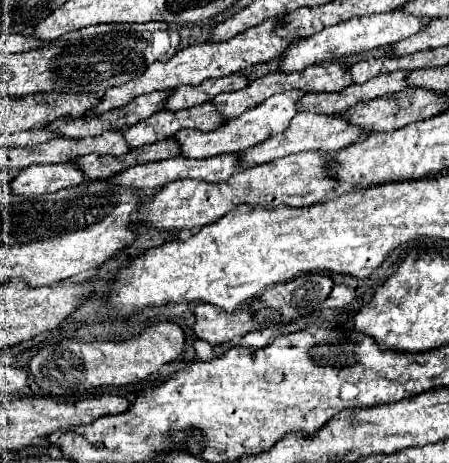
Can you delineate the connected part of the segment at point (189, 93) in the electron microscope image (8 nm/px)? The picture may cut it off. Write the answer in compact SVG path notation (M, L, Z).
M233 73L233 75L219 77L219 79L205 79L203 83L195 85L195 87L183 85L183 87L177 87L169 95L169 99L165 103L165 109L179 111L179 109L189 109L193 105L203 105L203 103L211 101L215 95L225 93L225 91L243 89L247 83L249 83L249 77L247 75Z

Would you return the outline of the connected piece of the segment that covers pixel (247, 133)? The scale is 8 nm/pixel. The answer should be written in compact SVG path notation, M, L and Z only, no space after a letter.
M299 89L273 95L267 101L263 101L257 109L249 109L243 115L225 121L219 129L209 133L203 133L197 129L181 129L175 135L181 143L181 153L191 159L207 159L219 153L241 153L241 149L249 149L259 141L267 141L273 133L281 133L285 131L285 127L289 127L289 121L297 115L297 101L301 101L305 95L307 93L301 93Z

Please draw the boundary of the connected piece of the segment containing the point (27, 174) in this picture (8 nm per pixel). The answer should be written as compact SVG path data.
M75 163L61 165L33 165L23 169L11 183L15 195L43 195L59 189L75 187L85 179L85 173Z

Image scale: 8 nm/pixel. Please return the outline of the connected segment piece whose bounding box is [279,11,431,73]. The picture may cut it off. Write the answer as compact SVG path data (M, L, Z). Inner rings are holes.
M403 11L369 15L369 17L353 17L349 21L343 21L341 25L325 27L321 33L311 35L307 39L293 41L291 47L281 57L279 71L285 71L285 73L303 71L307 65L337 61L337 59L341 59L345 55L351 55L351 53L361 53L361 51L369 51L369 49L375 49L375 47L393 45L397 41L403 41L403 39L411 37L413 33L419 33L421 29L425 29L429 25L429 21L431 19L427 19L427 17L411 17L409 13L403 13Z

